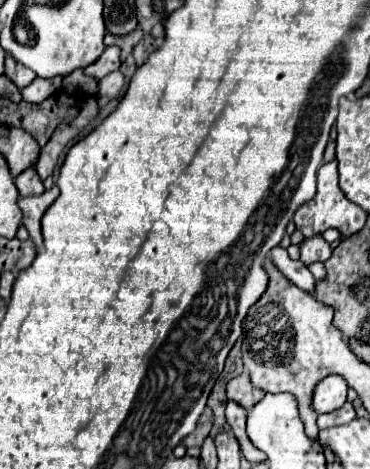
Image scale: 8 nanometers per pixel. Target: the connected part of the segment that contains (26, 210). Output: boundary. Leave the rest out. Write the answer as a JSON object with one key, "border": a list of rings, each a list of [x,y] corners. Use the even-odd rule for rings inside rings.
{"border":[[[54,186],[52,190],[46,190],[40,196],[28,196],[28,198],[20,198],[18,206],[22,210],[22,224],[30,234],[30,240],[34,242],[34,246],[40,250],[42,248],[42,230],[40,230],[40,218],[44,216],[44,212],[48,210],[48,206],[58,198],[60,190],[58,186]]]}

